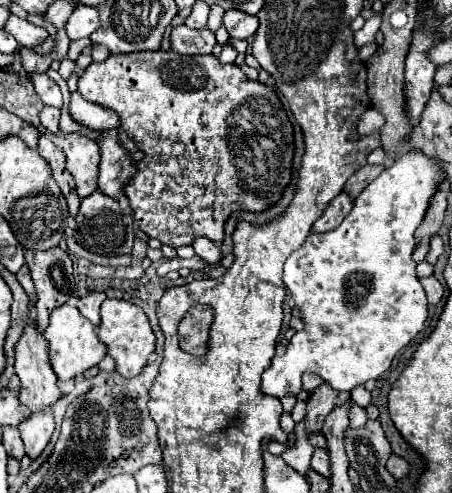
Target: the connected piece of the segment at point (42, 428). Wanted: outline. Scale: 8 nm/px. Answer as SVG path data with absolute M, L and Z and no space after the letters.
M45 408L45 410L37 412L37 414L31 414L25 422L19 424L19 432L21 432L21 440L25 444L25 452L33 460L47 446L53 430L55 430L55 420L53 420L51 408Z

